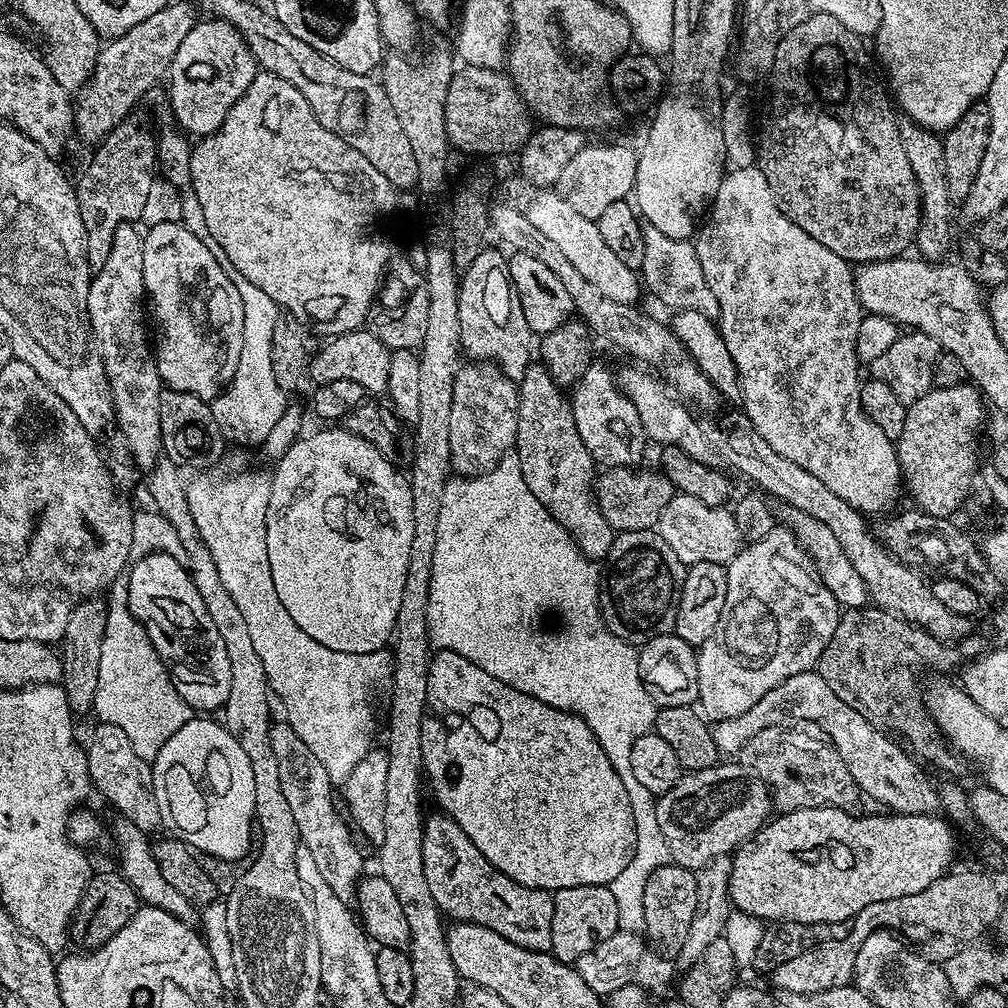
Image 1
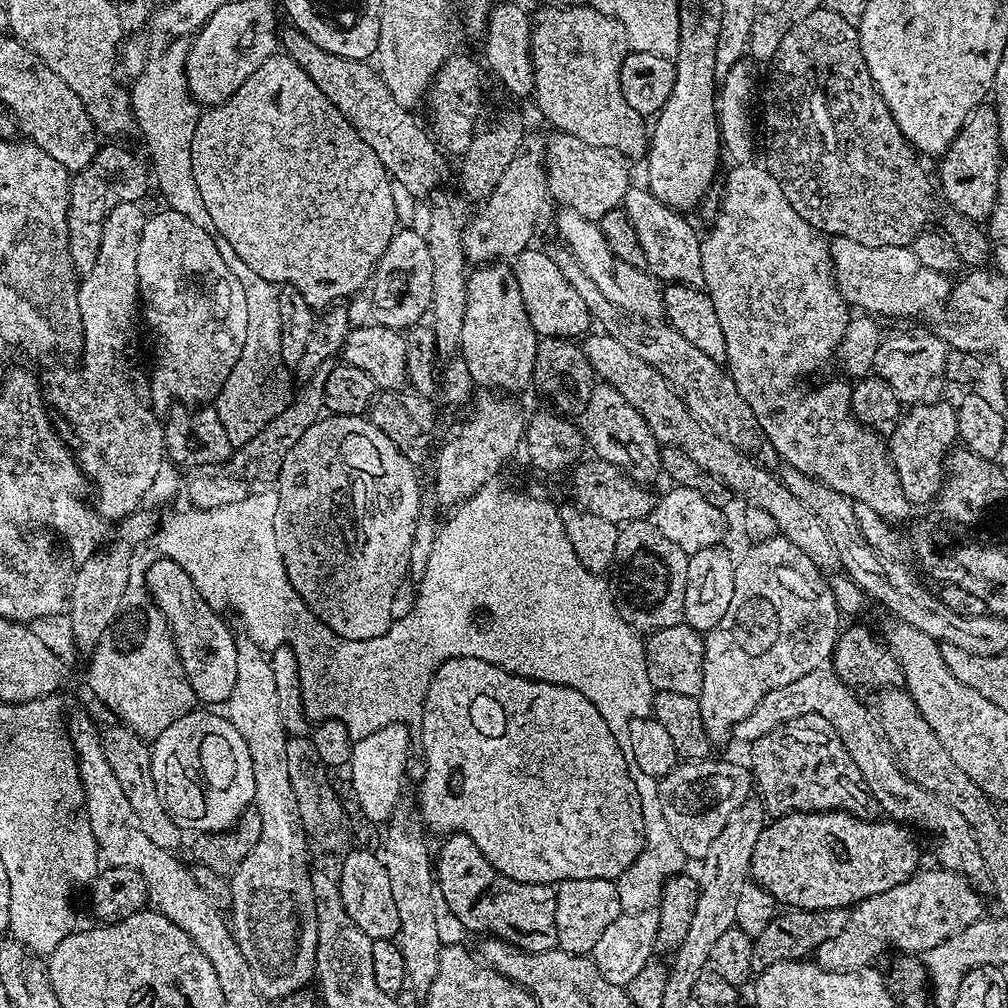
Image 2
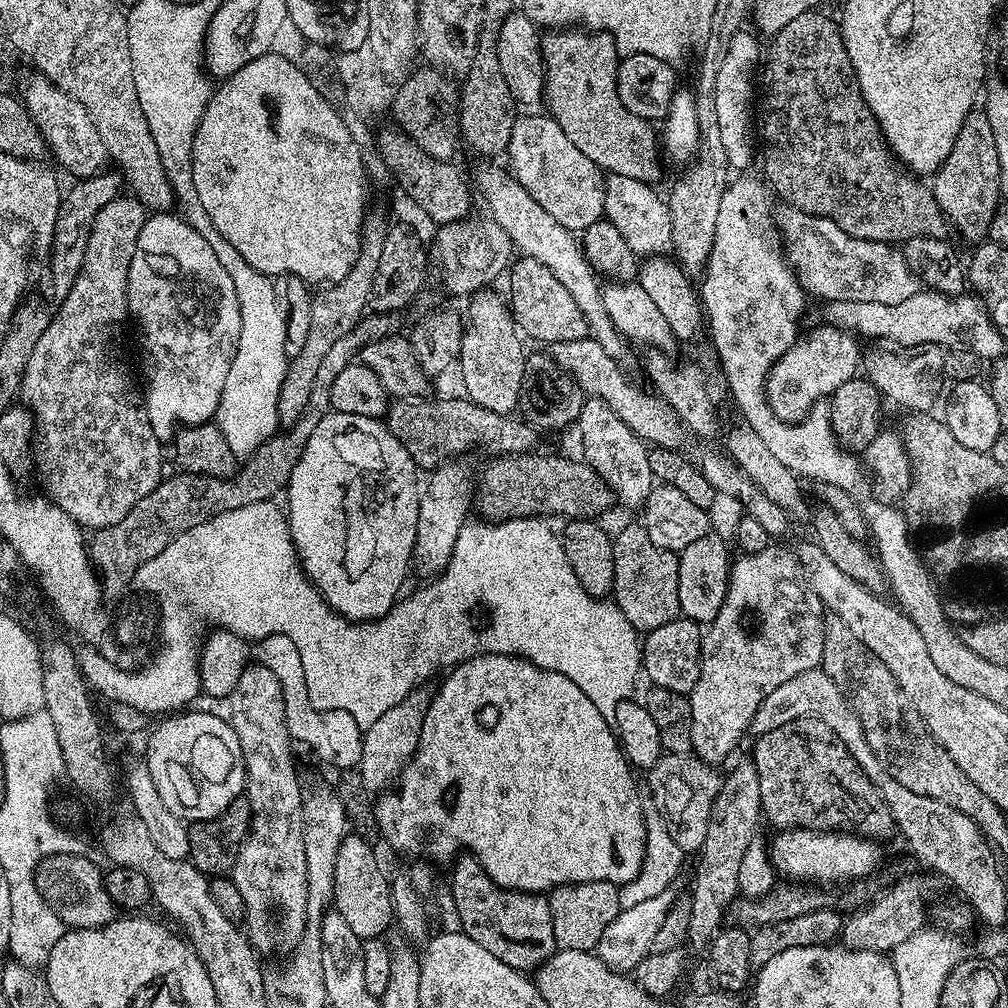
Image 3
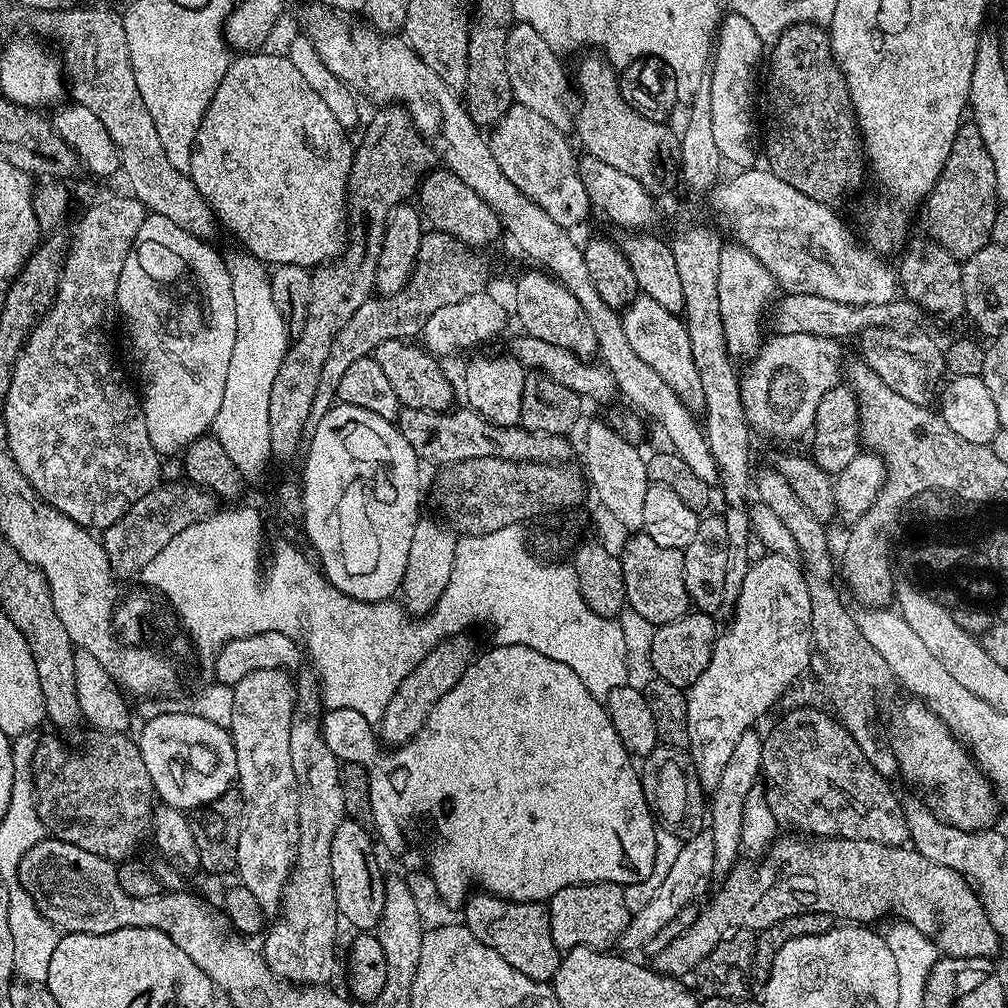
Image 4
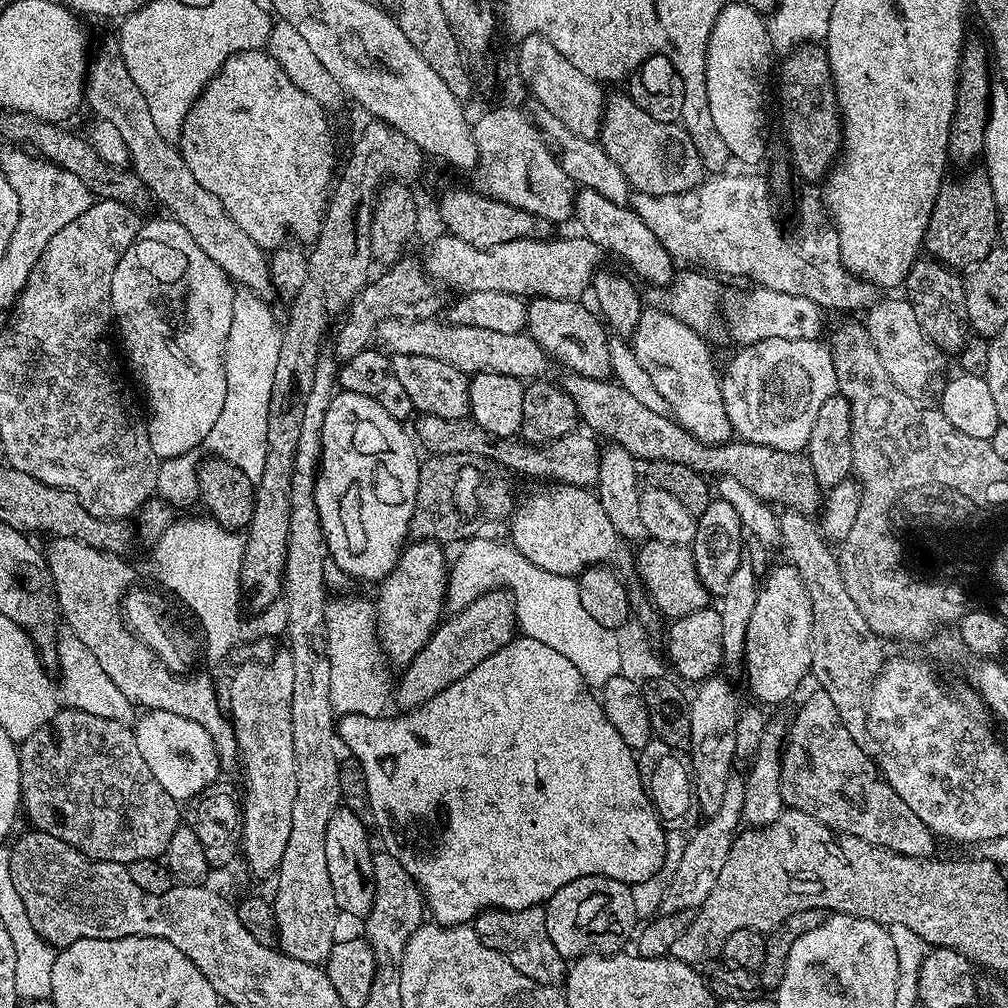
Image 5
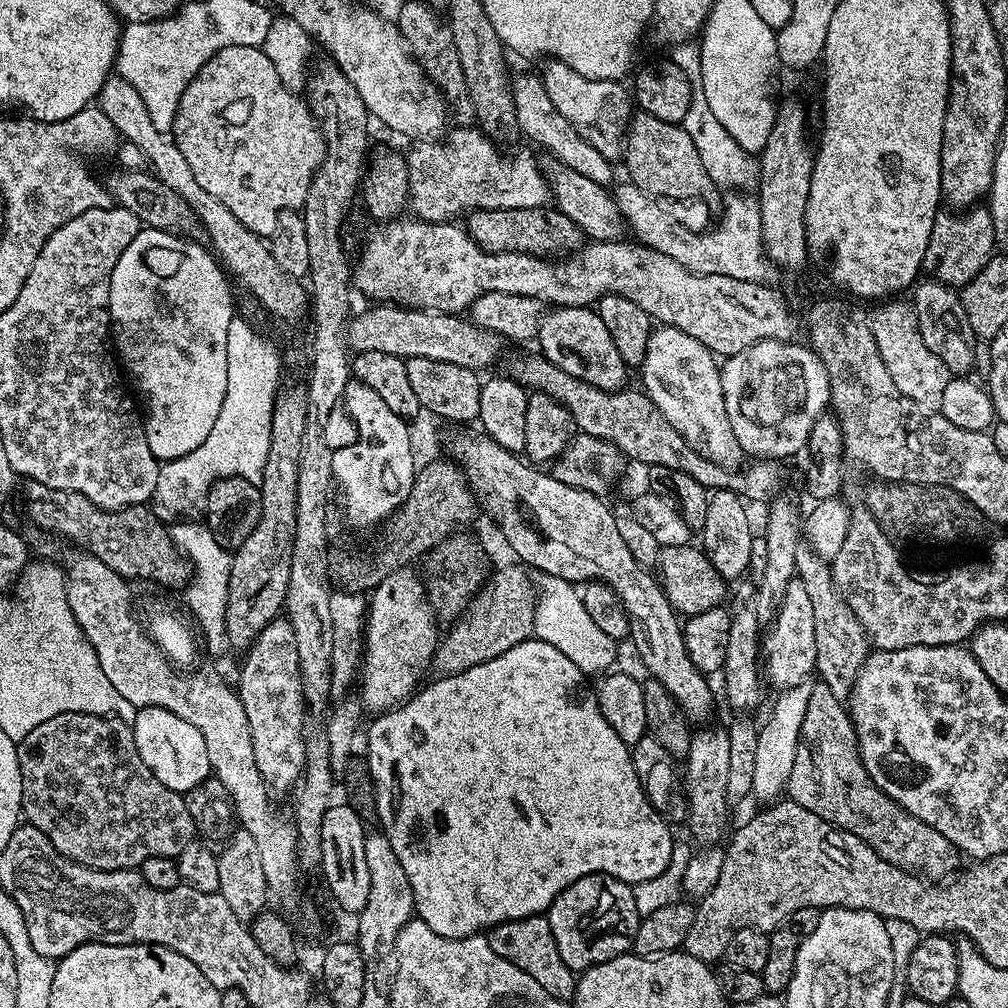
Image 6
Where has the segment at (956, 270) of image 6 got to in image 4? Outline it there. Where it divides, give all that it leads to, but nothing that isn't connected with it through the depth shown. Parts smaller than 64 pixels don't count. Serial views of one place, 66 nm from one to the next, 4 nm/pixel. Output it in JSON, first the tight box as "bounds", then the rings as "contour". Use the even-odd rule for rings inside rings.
{"bounds":[926,122,998,262],"contour":[[[975,122],[961,123],[954,146],[950,150],[950,158],[946,158],[946,166],[942,166],[942,174],[932,188],[926,201],[928,208],[928,228],[931,239],[941,244],[960,262],[969,260],[978,250],[990,243],[994,230],[994,214],[998,207],[996,183],[994,182],[994,162],[990,154],[986,154],[986,146],[982,142],[982,134],[978,132]]]}

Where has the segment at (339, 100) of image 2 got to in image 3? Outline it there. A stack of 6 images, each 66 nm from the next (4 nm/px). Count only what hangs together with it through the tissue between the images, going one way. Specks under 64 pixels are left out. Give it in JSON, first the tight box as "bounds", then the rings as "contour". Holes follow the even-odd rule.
{"bounds":[374,126,474,226],"contour":[[[391,126],[391,127],[392,128],[384,128],[381,130],[381,132],[379,130],[378,135],[375,137],[374,140],[374,148],[375,150],[377,149],[378,151],[380,151],[380,156],[382,159],[384,159],[385,166],[388,167],[389,170],[392,171],[394,175],[396,175],[397,182],[401,184],[401,186],[399,187],[402,189],[402,192],[406,195],[409,195],[410,198],[414,198],[414,202],[418,202],[419,206],[421,206],[421,210],[423,210],[429,216],[431,223],[433,225],[444,224],[443,226],[451,226],[455,224],[457,220],[465,219],[465,217],[467,217],[469,213],[471,213],[468,211],[470,211],[472,208],[472,198],[474,200],[474,196],[473,193],[470,191],[470,188],[469,188],[470,193],[468,193],[468,188],[466,185],[464,185],[464,180],[462,177],[460,177],[459,170],[456,169],[454,166],[455,163],[439,159],[435,155],[432,155],[433,157],[427,156],[427,154],[424,153],[422,149],[420,149],[423,147],[421,147],[421,145],[417,143],[417,141],[413,140],[412,137],[409,136],[407,132],[401,130],[399,127],[396,126]]]}

